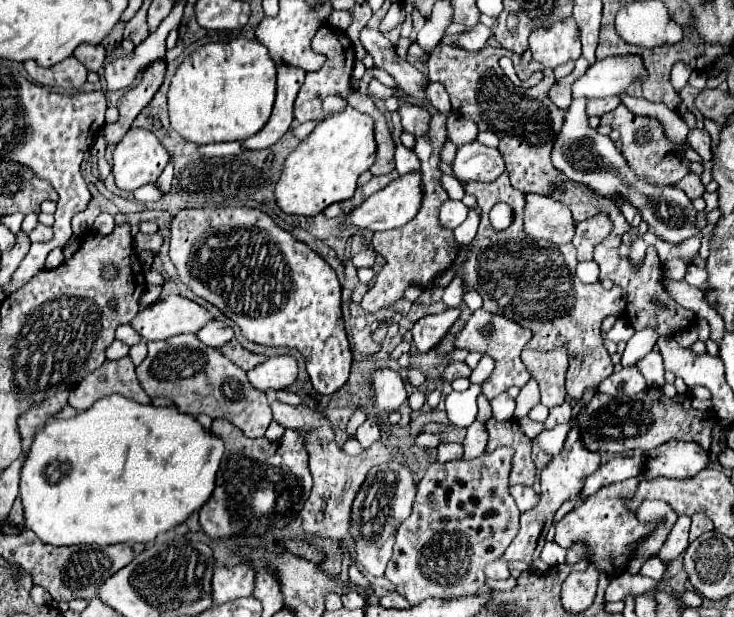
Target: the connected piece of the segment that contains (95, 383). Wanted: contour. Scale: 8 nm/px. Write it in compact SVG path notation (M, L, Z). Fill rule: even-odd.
M105 360L69 394L69 406L81 412L111 394L121 394L139 404L151 404L151 398L137 382L135 366L131 360Z

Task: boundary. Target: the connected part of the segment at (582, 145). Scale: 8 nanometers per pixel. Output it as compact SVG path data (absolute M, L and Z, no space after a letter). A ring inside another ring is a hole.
M573 100L567 108L565 126L561 126L561 132L557 134L557 140L551 150L551 164L561 170L571 182L583 184L597 196L609 198L617 206L621 206L619 200L631 204L641 214L641 220L647 222L649 230L667 244L677 246L683 240L697 236L701 232L699 228L695 228L697 210L693 208L687 194L673 184L653 184L637 176L635 170L623 158L621 150L615 146L615 142L609 136L599 134L597 128L589 126L585 102L587 100Z

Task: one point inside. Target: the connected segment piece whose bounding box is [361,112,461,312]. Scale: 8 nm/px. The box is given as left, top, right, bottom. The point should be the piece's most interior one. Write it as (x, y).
(417, 252)

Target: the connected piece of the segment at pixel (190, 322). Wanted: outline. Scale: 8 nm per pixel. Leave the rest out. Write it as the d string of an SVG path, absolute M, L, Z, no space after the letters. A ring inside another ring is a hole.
M167 296L141 310L129 324L143 340L163 340L175 334L197 332L211 320L211 314L183 296Z

